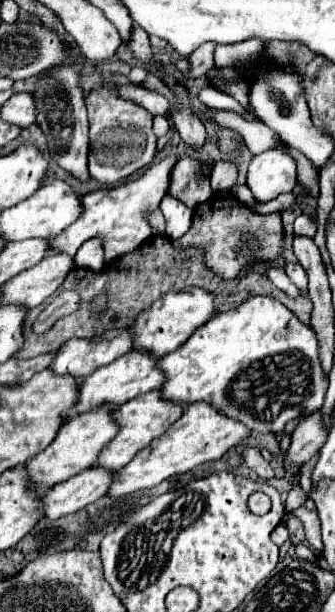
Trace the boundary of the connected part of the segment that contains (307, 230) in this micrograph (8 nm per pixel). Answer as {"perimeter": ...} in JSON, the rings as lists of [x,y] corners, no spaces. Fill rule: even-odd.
{"perimeter":[[[304,213],[300,217],[296,217],[296,221],[294,221],[294,233],[300,233],[300,235],[312,237],[312,239],[316,235],[316,227],[318,227],[316,219],[312,219],[312,217],[304,215]]]}

